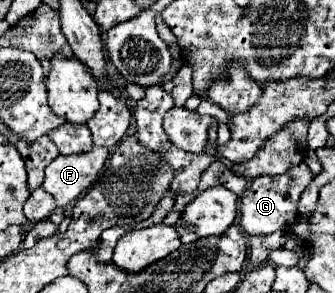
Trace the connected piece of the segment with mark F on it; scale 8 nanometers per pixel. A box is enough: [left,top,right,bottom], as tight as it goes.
[40,147,110,207]

